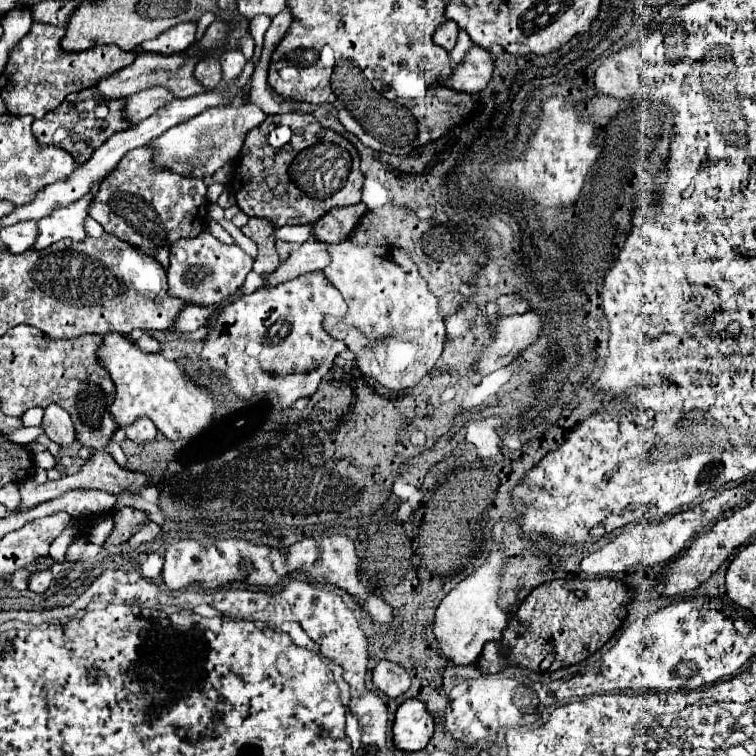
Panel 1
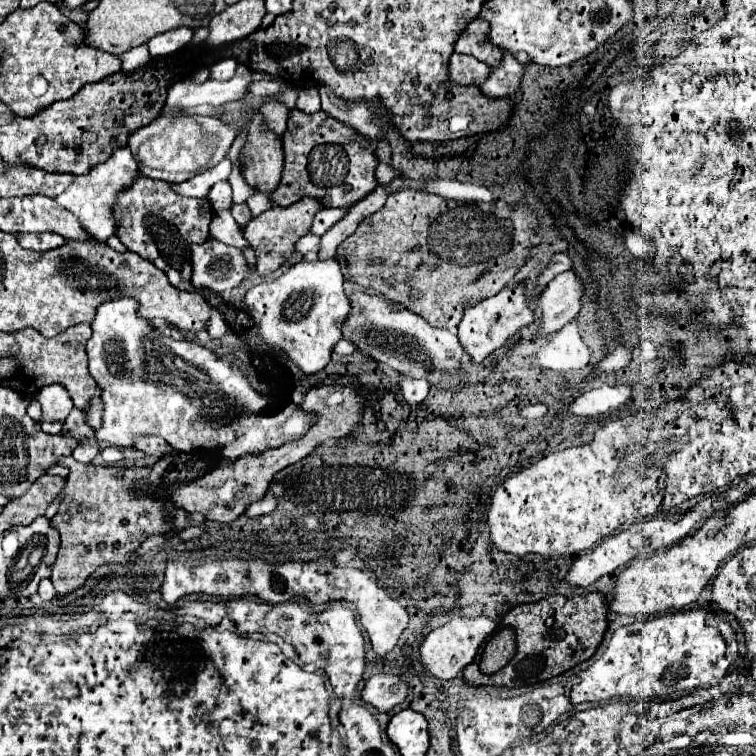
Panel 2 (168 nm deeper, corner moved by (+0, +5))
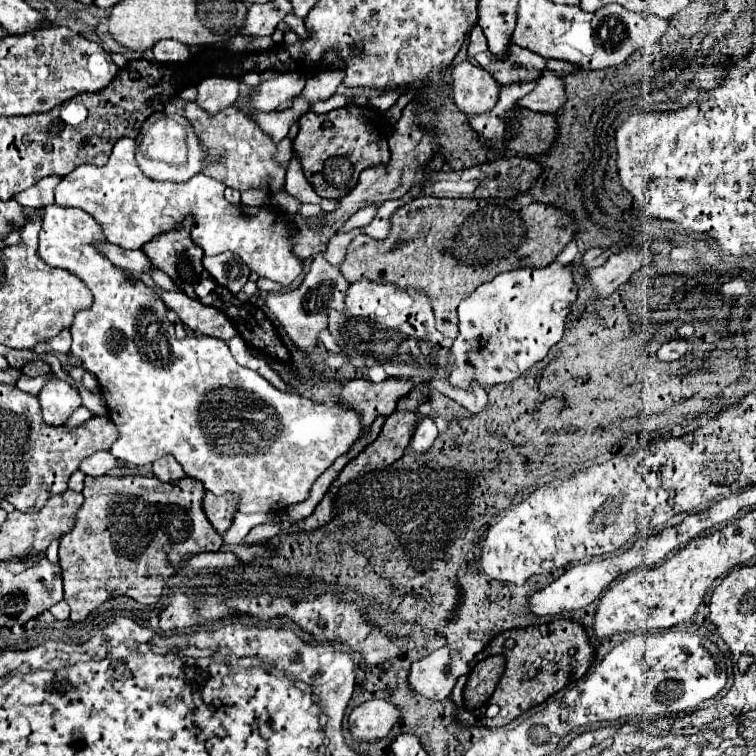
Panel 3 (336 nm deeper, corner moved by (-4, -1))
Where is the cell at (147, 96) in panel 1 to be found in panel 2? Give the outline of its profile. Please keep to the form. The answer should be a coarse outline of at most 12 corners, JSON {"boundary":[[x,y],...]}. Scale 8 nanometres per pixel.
{"boundary":[[241,64],[227,82],[167,88],[163,112],[241,100],[255,74]]}

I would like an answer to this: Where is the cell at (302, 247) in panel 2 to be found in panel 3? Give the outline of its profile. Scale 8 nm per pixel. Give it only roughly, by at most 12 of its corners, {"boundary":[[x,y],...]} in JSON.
{"boundary":[[361,228],[339,232],[329,240],[325,256],[333,266],[345,258],[349,242]]}

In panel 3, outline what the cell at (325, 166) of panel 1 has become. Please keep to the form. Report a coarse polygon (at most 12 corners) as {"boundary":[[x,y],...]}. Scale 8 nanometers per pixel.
{"boundary":[[371,106],[299,118],[293,150],[321,198],[339,200],[389,160]]}

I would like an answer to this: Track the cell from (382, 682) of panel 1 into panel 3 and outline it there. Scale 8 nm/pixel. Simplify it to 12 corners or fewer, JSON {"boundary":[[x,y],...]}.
{"boundary":[[385,700],[349,714],[355,742],[379,742],[399,720]]}

